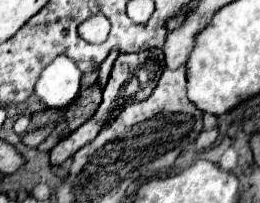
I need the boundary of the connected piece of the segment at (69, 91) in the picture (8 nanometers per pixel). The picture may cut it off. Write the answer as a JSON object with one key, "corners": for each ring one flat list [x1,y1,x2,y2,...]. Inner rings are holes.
{"corners":[[58,56,42,72,34,92,46,104,46,108,64,108,76,98,80,90,80,78,80,68,76,68,68,56]]}

